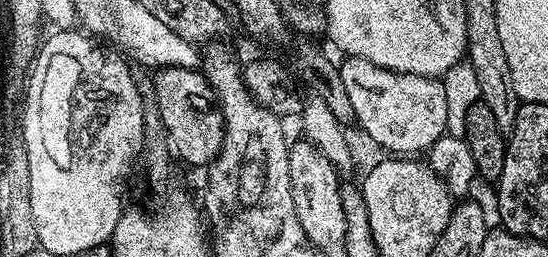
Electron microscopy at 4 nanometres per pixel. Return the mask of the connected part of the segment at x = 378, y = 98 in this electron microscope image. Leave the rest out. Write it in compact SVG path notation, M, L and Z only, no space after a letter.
M356 56L346 57L338 67L345 92L356 111L358 127L367 131L373 143L388 148L391 151L388 153L426 153L447 132L447 107L442 79L390 72Z

